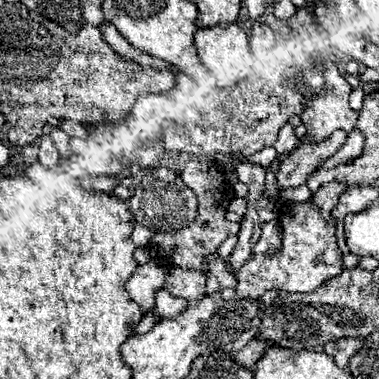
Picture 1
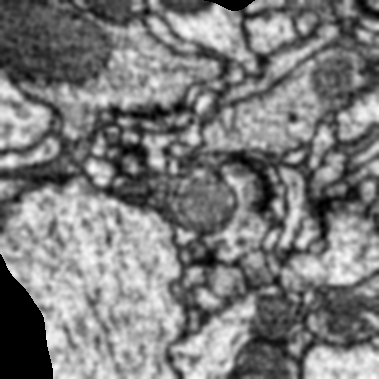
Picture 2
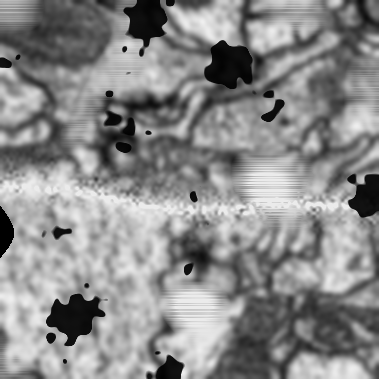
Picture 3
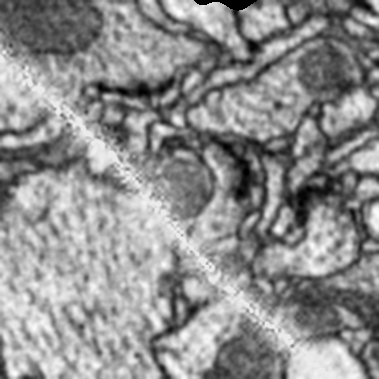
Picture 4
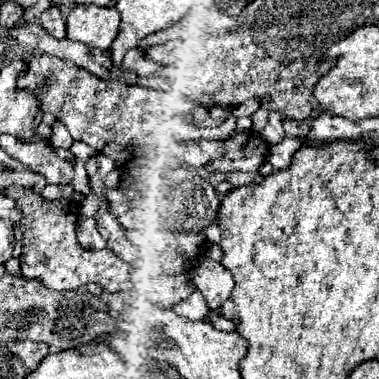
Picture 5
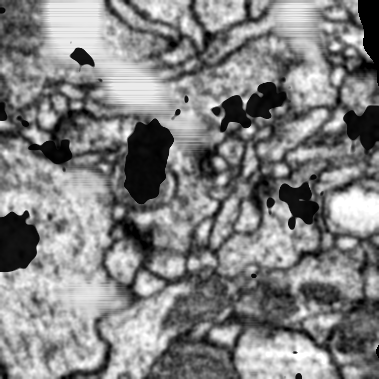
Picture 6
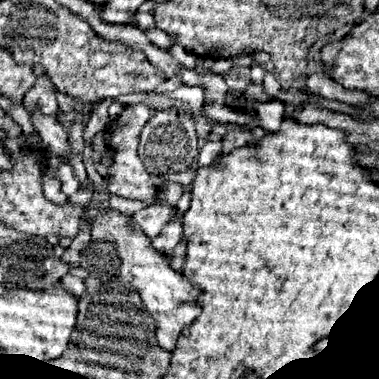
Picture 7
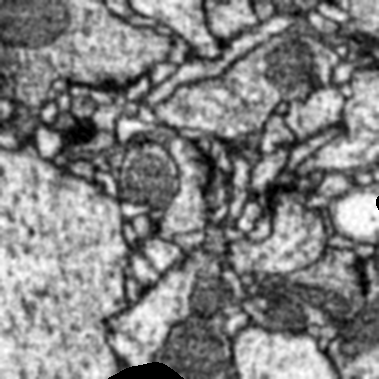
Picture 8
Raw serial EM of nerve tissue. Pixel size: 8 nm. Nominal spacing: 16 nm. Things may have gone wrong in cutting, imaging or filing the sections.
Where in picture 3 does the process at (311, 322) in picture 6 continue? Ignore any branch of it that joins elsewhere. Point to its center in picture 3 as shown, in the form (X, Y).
(374, 355)

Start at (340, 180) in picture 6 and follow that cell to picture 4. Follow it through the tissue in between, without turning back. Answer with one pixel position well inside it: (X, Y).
(368, 189)

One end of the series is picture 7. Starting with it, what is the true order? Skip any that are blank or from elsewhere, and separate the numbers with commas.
7, 8, 4, 2, 3, 1, 5, 6

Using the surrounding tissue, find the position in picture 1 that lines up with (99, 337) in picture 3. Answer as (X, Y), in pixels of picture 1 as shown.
(67, 344)

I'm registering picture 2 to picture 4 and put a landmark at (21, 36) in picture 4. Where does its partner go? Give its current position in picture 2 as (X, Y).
(32, 66)

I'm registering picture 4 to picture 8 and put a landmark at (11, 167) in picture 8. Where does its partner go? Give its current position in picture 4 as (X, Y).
(59, 187)

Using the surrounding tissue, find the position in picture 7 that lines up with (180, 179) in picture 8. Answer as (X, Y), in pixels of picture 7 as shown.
(137, 145)

